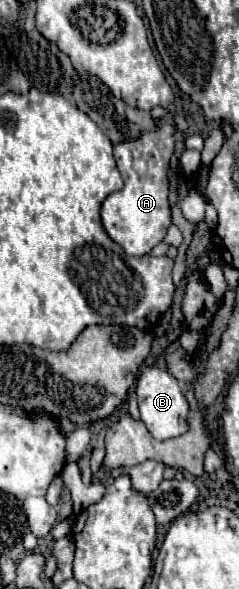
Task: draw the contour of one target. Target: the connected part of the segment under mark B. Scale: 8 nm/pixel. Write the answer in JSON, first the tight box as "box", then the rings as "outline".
{"box":[136,367,188,439],"outline":[[[150,367],[146,369],[136,383],[136,395],[138,395],[138,407],[142,423],[148,427],[154,439],[174,439],[184,435],[188,431],[188,401],[184,397],[184,391],[180,389],[180,383],[176,377],[172,377],[166,369]]]}

